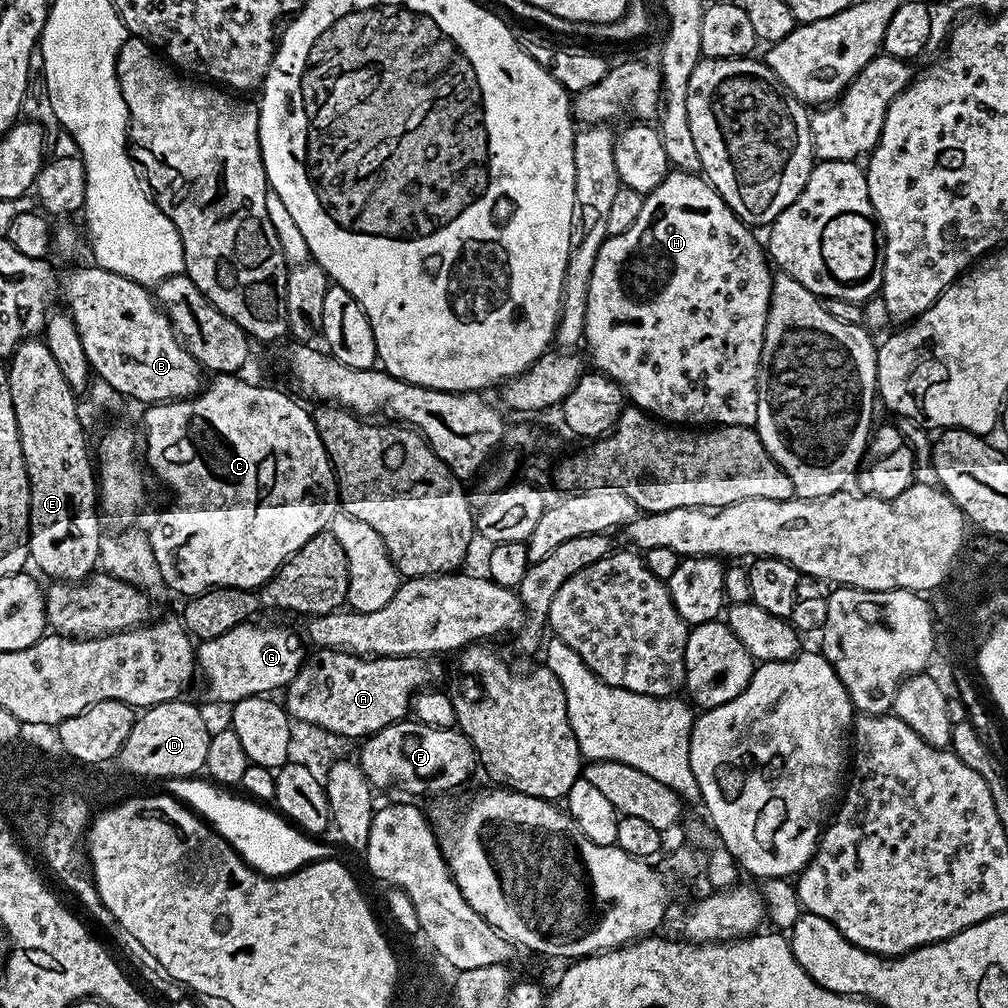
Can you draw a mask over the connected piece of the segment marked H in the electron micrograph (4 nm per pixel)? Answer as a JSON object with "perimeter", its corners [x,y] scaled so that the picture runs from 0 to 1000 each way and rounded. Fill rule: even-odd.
{"perimeter":[[[667,169],[648,190],[640,193],[637,209],[633,216],[629,216],[629,224],[625,224],[625,228],[617,228],[617,232],[604,234],[597,240],[593,254],[589,256],[588,271],[585,272],[578,340],[581,345],[583,341],[582,352],[585,354],[586,364],[604,373],[619,388],[620,394],[644,413],[667,423],[731,421],[744,425],[749,422],[752,415],[750,372],[754,366],[756,335],[760,327],[762,305],[766,299],[768,266],[760,253],[759,243],[755,239],[753,242],[746,230],[749,229],[730,215],[728,208],[724,208],[722,201],[710,191],[708,185],[697,174]]]}

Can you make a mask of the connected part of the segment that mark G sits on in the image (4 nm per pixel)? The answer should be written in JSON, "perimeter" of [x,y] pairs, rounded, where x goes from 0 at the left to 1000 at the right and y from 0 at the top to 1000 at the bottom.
{"perimeter":[[[240,618],[214,633],[197,636],[194,658],[197,670],[206,678],[206,690],[229,700],[240,692],[270,688],[273,683],[285,684],[302,660],[303,636],[286,623],[269,623],[266,619]]]}

